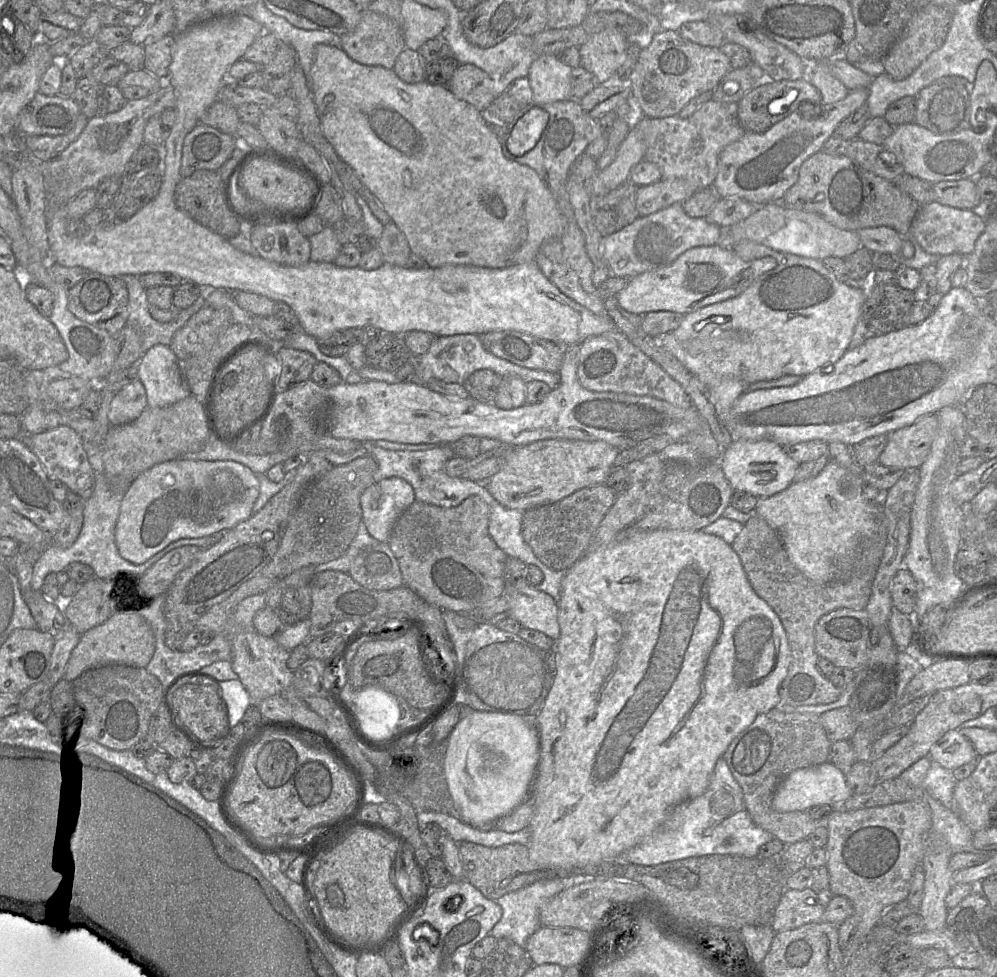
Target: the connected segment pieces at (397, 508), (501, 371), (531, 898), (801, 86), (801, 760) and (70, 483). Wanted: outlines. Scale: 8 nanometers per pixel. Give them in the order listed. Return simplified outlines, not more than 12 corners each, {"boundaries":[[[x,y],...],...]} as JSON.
{"boundaries":[[[399,477],[366,488],[360,503],[370,535],[388,542],[414,501]],[[479,335],[438,336],[411,355],[416,380],[464,384],[475,371],[539,380],[560,375],[530,369],[486,350]],[[594,875],[543,878],[501,896],[490,934],[525,949],[542,906]],[[806,79],[766,80],[737,103],[746,132],[763,133],[802,103],[822,103]],[[776,707],[722,758],[754,823],[785,845],[834,807],[778,812],[791,772],[828,762],[819,715]],[[61,425],[31,436],[49,480],[87,500],[95,477],[82,438]]]}

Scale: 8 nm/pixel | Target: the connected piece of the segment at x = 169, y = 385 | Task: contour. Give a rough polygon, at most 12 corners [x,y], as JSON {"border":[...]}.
{"border":[[167,345],[142,355],[137,379],[147,406],[191,395]]}

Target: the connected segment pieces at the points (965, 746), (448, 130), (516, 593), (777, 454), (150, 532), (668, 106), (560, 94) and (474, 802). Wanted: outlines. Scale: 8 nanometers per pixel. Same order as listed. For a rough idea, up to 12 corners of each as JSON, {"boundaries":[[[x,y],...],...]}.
{"boundaries":[[[960,729],[933,744],[931,761],[951,771],[979,758]],[[318,44],[324,137],[429,268],[565,219],[447,86]],[[529,584],[505,586],[509,616],[554,641],[558,603]],[[734,439],[718,460],[734,490],[769,497],[799,463],[771,440]],[[175,459],[139,474],[115,528],[143,564],[247,520],[257,475]],[[662,30],[628,80],[635,116],[677,116],[732,69]],[[536,56],[527,75],[533,101],[573,99],[572,68]],[[466,712],[444,777],[461,821],[514,806],[540,748],[524,717]]]}

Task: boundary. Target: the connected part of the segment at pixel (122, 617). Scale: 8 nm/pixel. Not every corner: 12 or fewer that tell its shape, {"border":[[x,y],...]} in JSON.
{"border":[[138,608],[81,634],[64,679],[106,666],[146,668],[155,637]]}

